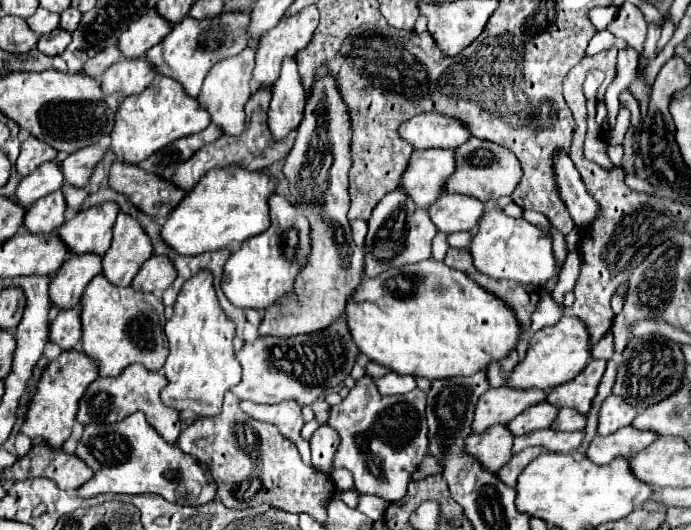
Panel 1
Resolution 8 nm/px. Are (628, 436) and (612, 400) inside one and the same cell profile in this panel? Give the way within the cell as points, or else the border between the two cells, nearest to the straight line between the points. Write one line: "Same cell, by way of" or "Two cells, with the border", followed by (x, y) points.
Two cells, with the border (598, 434), (600, 436), (611, 435), (611, 433), (615, 433), (615, 431), (618, 431), (623, 427), (628, 427), (631, 424)

